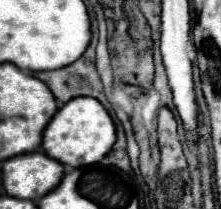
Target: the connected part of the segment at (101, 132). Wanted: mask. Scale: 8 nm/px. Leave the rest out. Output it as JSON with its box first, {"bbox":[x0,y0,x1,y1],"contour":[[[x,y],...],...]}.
{"bbox":[42,96,116,168],"contour":[[[80,96],[64,104],[48,122],[42,134],[42,150],[46,156],[58,160],[60,164],[80,168],[100,162],[116,142],[116,128],[106,108],[96,98]]]}

